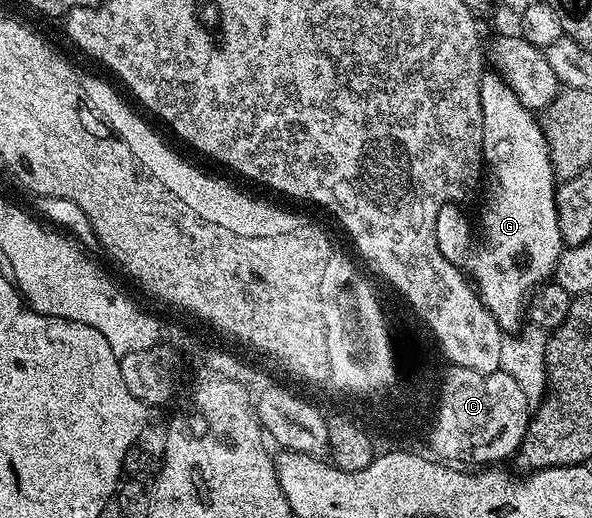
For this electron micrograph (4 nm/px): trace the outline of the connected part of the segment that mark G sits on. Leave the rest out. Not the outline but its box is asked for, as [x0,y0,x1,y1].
[437,71,565,330]

